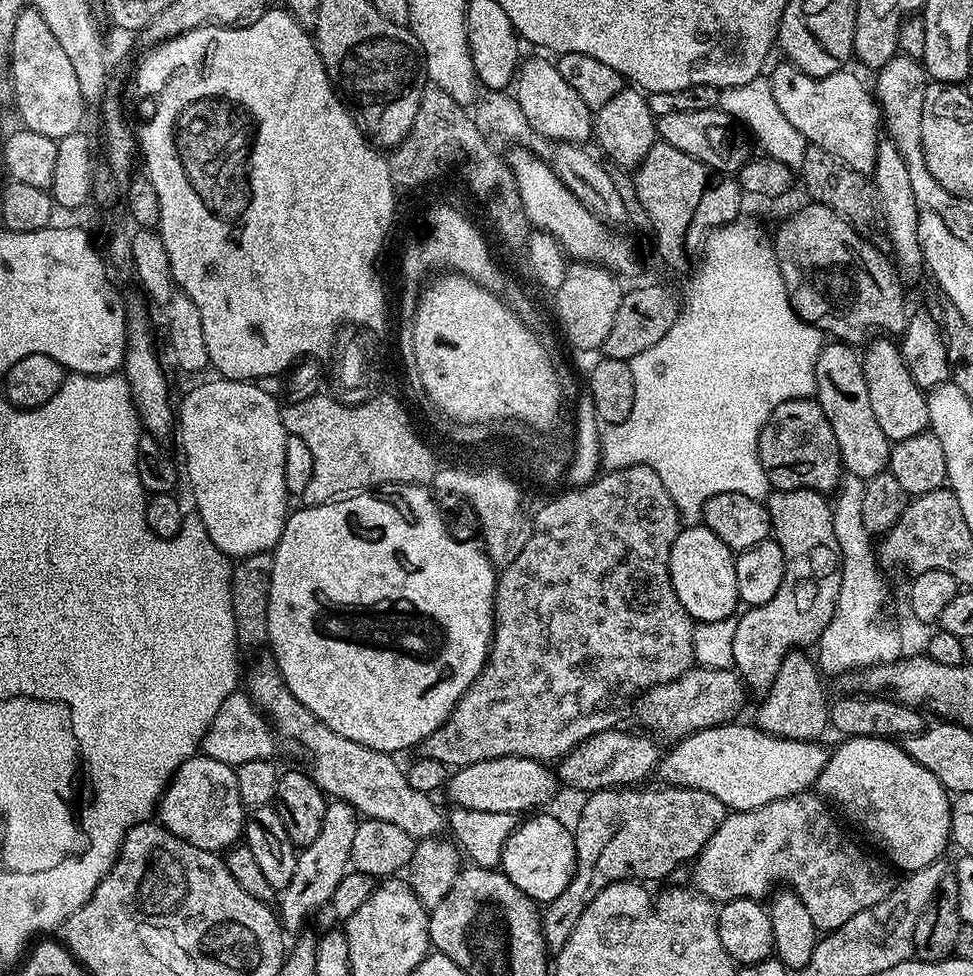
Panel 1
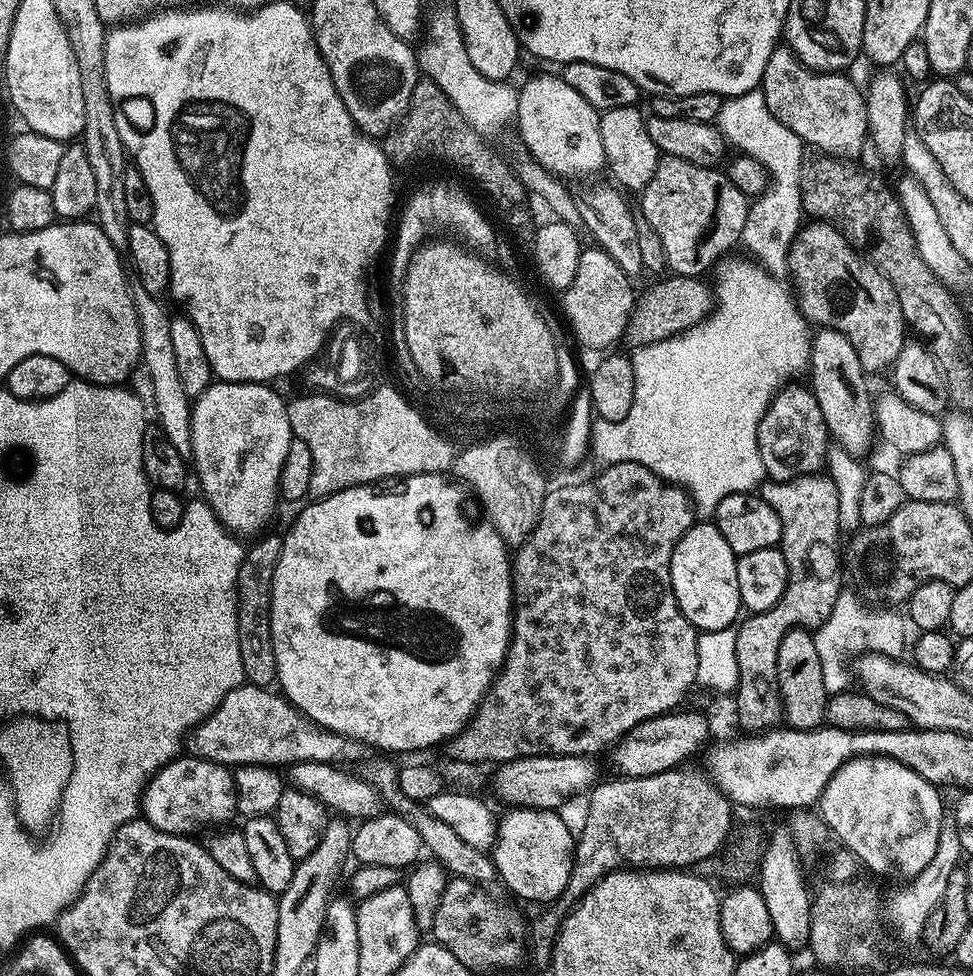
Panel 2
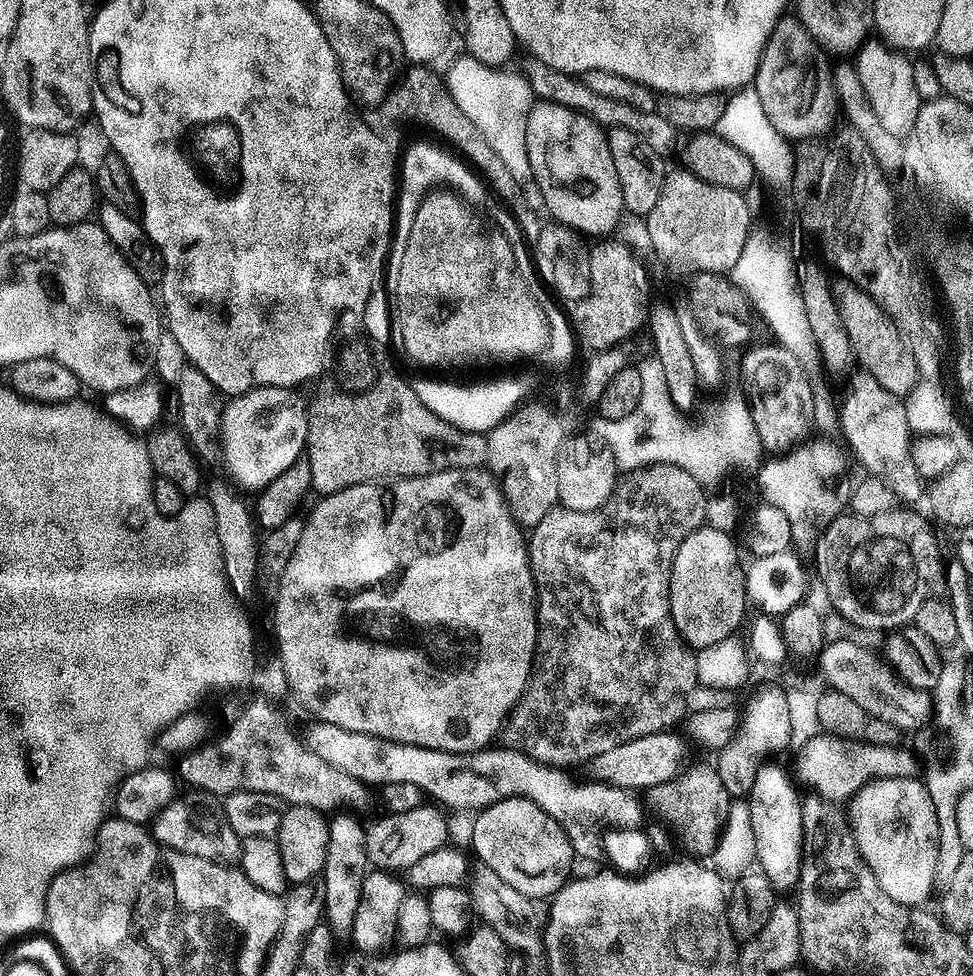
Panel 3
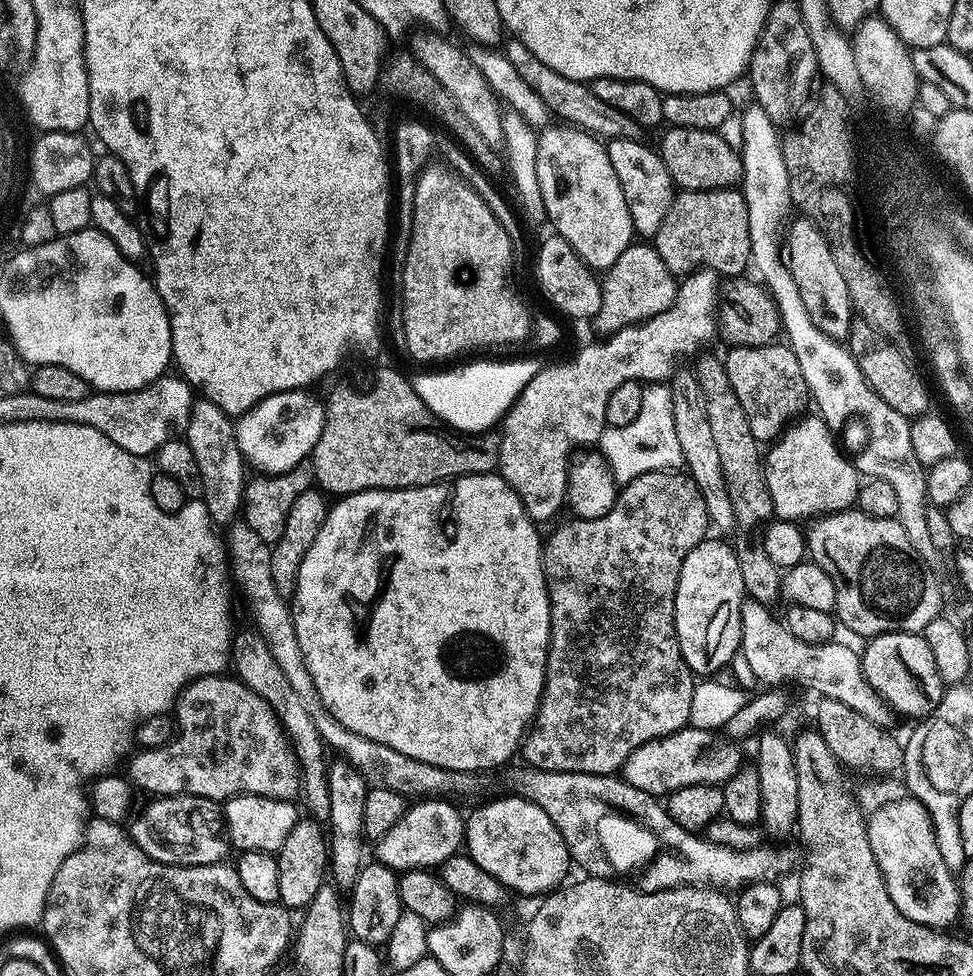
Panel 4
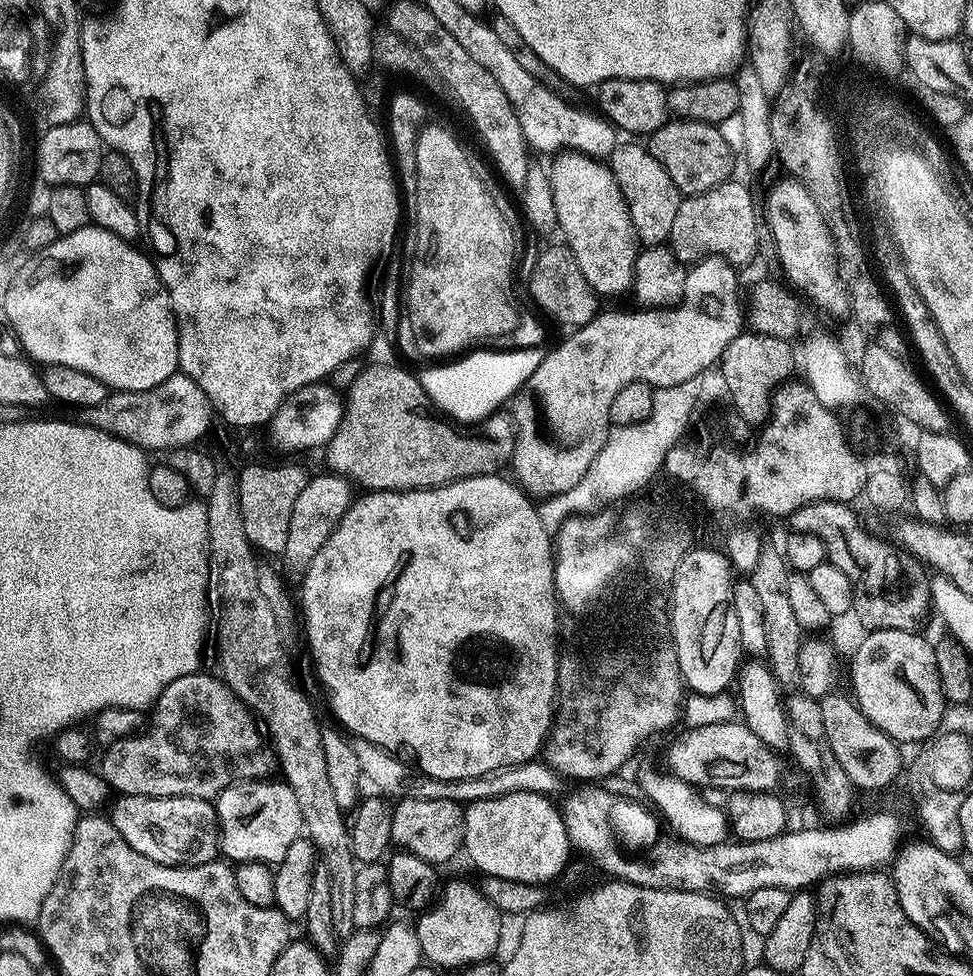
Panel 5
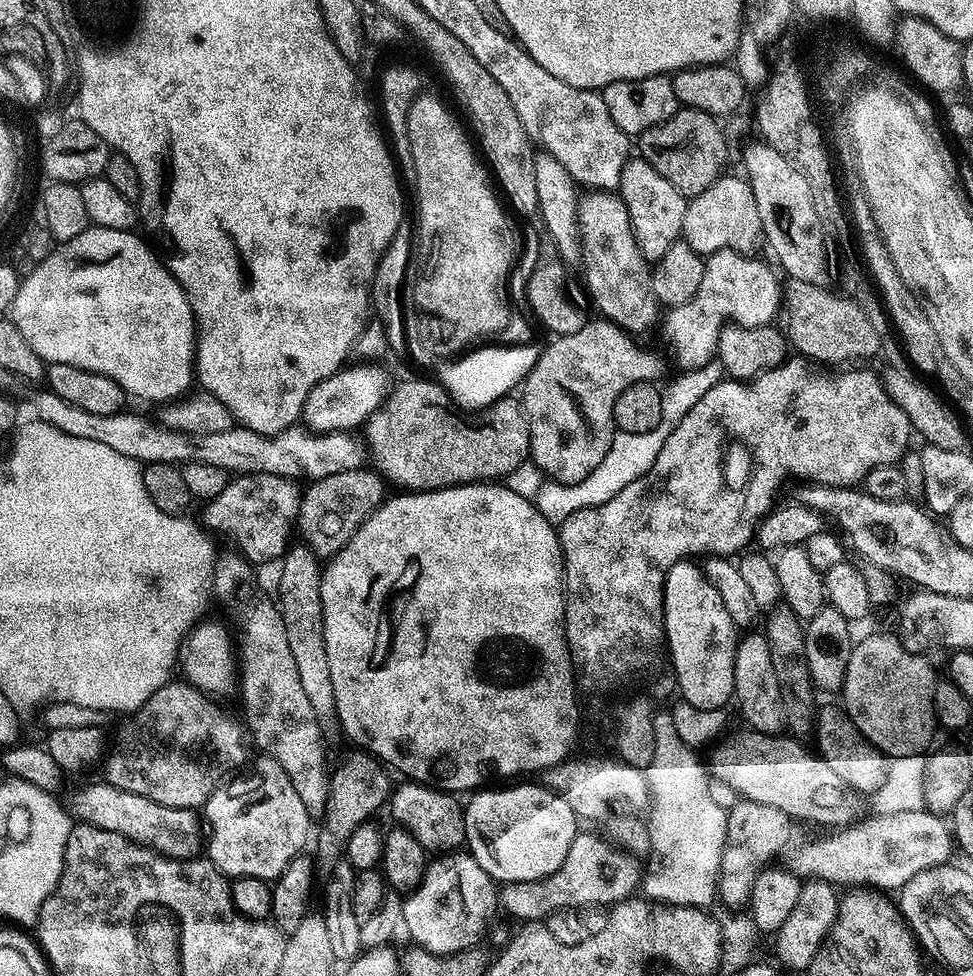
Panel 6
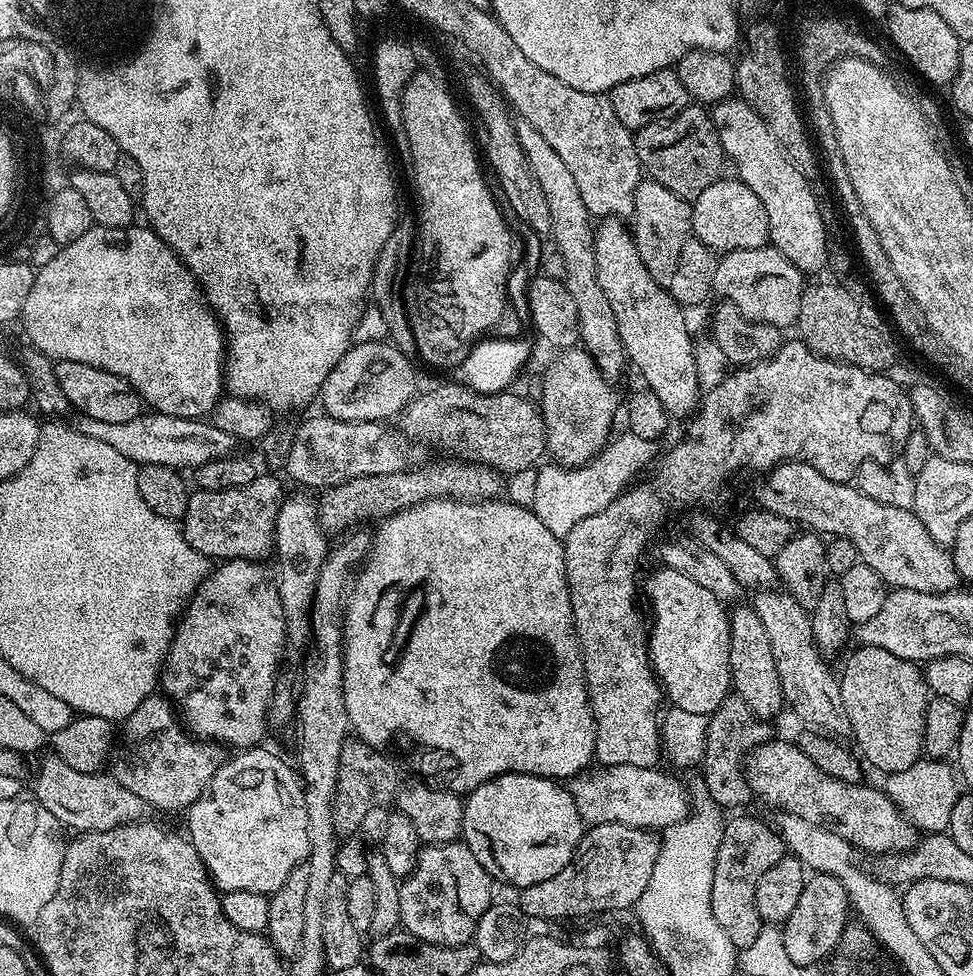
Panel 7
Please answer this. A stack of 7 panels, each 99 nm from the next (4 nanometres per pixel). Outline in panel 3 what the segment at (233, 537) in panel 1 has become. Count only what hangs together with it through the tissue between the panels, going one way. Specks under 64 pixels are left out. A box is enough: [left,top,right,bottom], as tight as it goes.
[218,388,304,490]

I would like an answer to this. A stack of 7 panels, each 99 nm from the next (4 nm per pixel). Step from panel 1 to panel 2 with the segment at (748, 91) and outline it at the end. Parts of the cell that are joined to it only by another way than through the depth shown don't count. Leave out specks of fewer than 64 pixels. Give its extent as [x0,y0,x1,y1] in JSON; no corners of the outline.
[714,90,806,270]

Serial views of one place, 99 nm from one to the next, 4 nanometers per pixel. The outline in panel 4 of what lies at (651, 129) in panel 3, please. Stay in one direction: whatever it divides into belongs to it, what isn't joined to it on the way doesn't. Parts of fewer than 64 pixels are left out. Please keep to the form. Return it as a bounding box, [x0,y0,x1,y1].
[502,39,618,141]

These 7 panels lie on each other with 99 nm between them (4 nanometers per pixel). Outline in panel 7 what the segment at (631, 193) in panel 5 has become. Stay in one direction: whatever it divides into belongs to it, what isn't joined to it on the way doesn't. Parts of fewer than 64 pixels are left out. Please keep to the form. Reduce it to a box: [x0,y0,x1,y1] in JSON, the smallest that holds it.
[631,178,692,285]

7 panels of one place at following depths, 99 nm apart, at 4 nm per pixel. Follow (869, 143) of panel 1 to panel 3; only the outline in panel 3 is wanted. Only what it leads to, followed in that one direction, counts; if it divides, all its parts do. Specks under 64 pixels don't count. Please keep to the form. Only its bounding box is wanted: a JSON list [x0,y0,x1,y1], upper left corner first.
[754,14,838,142]

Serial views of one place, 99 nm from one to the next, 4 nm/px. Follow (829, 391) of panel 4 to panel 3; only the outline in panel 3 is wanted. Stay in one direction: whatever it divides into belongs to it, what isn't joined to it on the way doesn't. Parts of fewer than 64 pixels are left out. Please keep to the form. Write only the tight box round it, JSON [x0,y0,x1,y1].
[839,370,922,506]

